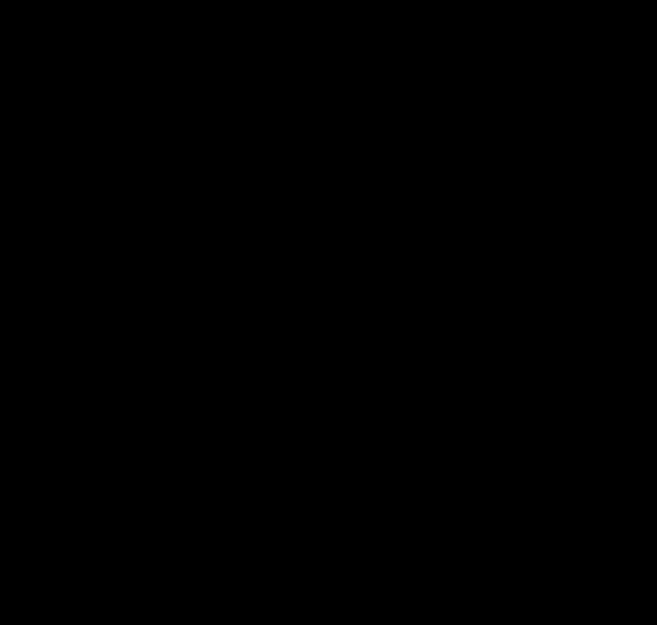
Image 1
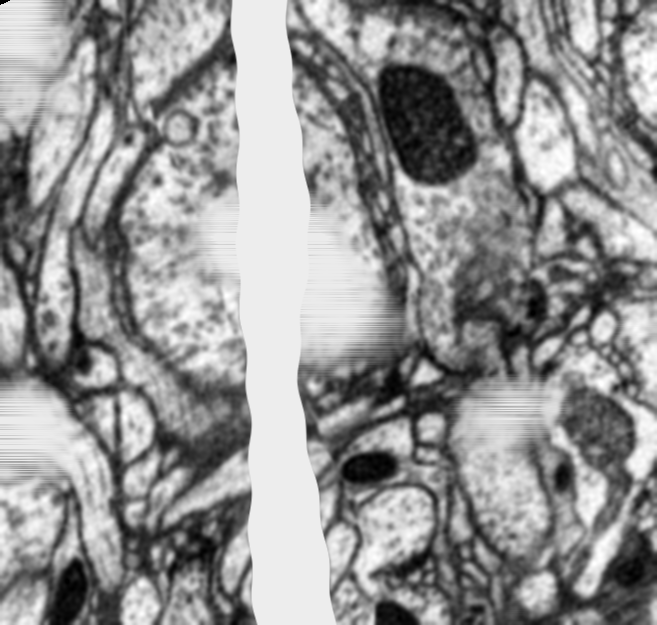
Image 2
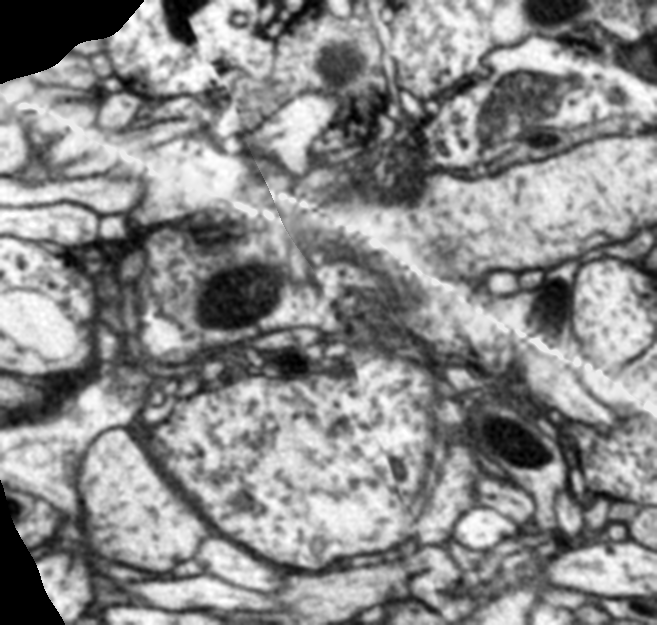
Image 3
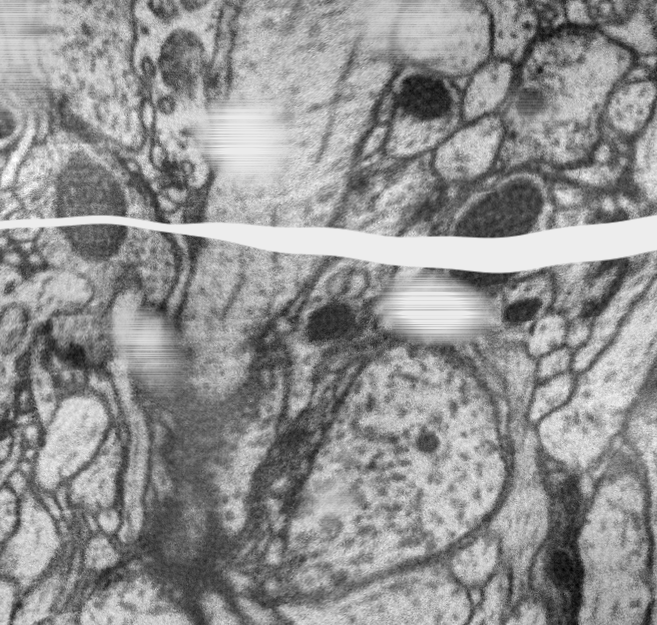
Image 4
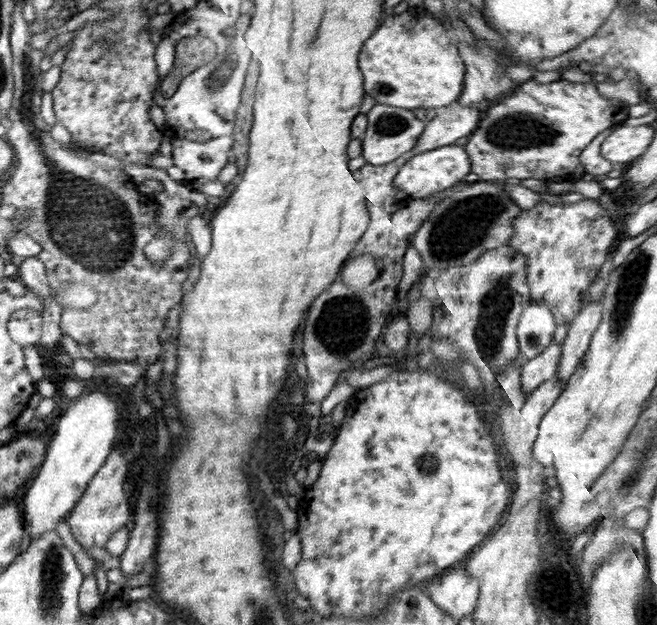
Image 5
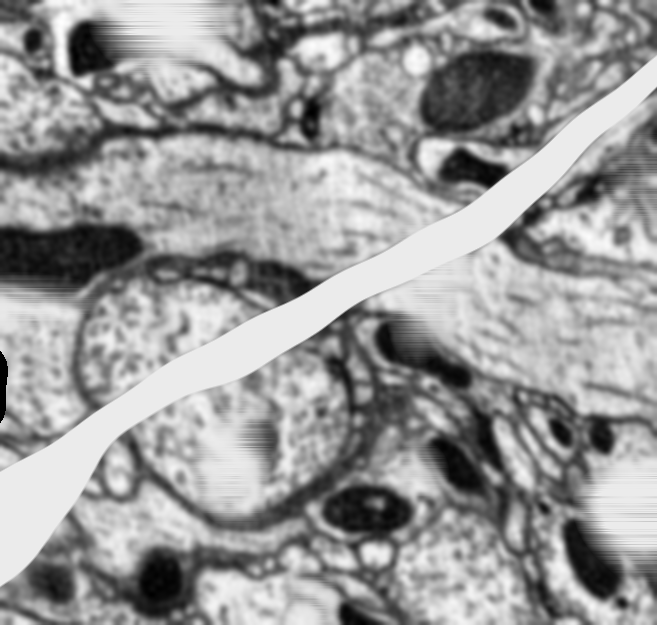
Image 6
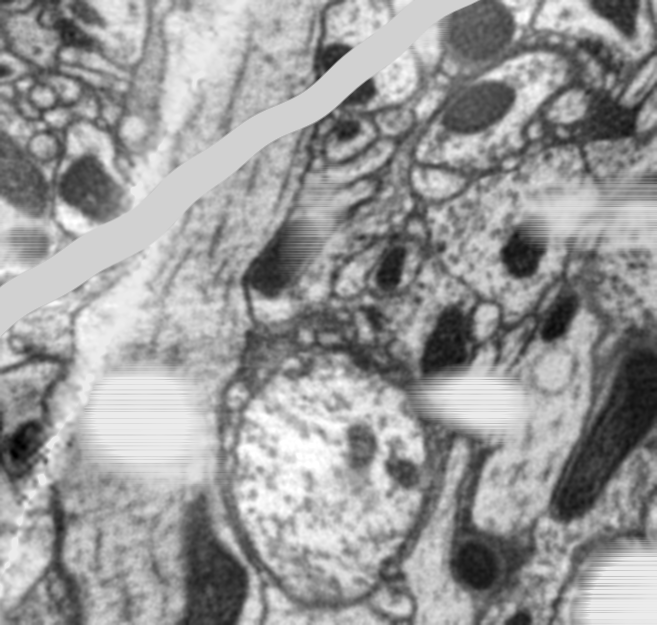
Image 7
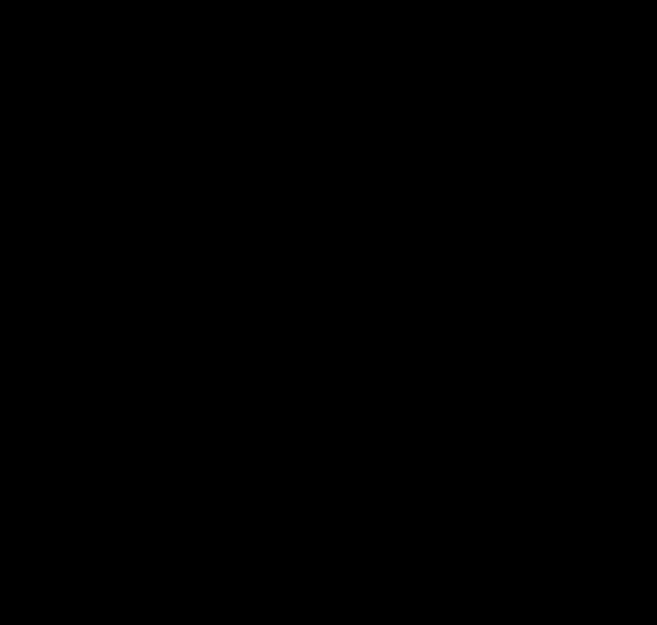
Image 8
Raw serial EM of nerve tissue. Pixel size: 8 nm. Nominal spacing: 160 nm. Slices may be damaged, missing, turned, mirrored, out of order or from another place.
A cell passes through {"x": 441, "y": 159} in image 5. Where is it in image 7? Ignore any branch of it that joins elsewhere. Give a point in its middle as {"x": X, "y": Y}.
{"x": 346, "y": 198}

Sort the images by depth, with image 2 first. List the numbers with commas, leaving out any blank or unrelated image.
2, 3, 4, 5, 6, 7

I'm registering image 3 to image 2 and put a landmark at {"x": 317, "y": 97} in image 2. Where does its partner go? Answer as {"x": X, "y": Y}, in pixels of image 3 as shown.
{"x": 212, "y": 405}

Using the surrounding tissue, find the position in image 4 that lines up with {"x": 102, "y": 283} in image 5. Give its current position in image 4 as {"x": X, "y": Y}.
{"x": 96, "y": 278}

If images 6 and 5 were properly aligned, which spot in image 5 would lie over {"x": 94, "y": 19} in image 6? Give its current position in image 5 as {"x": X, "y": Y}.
{"x": 26, "y": 610}

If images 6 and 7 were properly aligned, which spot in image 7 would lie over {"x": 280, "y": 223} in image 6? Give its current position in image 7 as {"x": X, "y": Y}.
{"x": 164, "y": 358}

